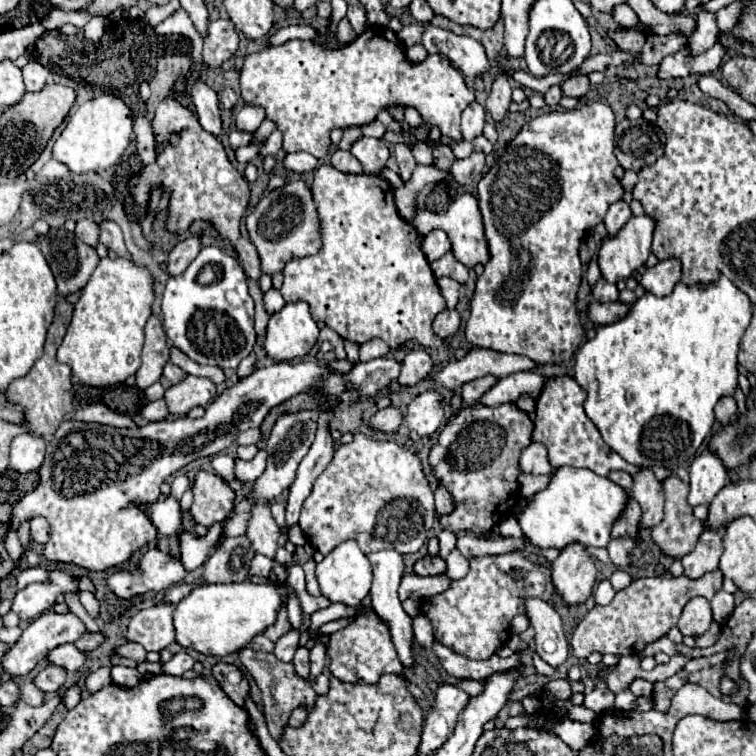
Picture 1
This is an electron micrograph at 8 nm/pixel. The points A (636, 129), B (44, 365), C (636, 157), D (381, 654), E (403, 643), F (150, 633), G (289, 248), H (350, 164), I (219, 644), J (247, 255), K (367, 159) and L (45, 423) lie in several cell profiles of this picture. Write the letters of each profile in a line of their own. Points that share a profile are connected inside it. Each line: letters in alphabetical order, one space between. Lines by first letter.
A C
B L
D
E
F
G
H
I
J
K

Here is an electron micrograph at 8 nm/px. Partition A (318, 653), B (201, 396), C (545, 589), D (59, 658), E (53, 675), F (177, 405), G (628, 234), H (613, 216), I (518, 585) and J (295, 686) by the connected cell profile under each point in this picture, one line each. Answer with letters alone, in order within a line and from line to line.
A
B F
C I
D
E
G
H
J

